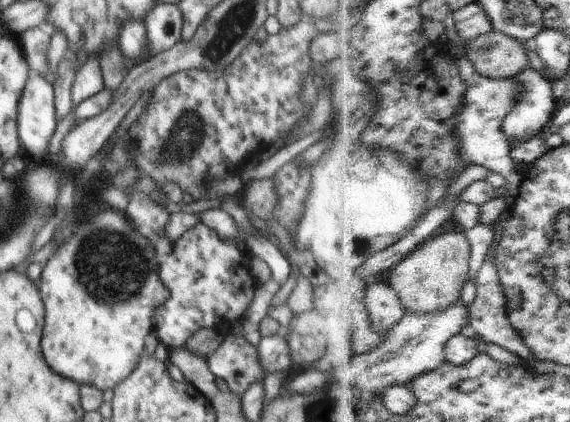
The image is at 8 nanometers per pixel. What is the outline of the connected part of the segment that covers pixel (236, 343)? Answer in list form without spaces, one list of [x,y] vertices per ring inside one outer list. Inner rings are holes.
[[[243,334],[227,336],[206,362],[211,373],[229,383],[235,395],[242,395],[251,384],[263,381],[268,375],[259,363],[257,347]]]

